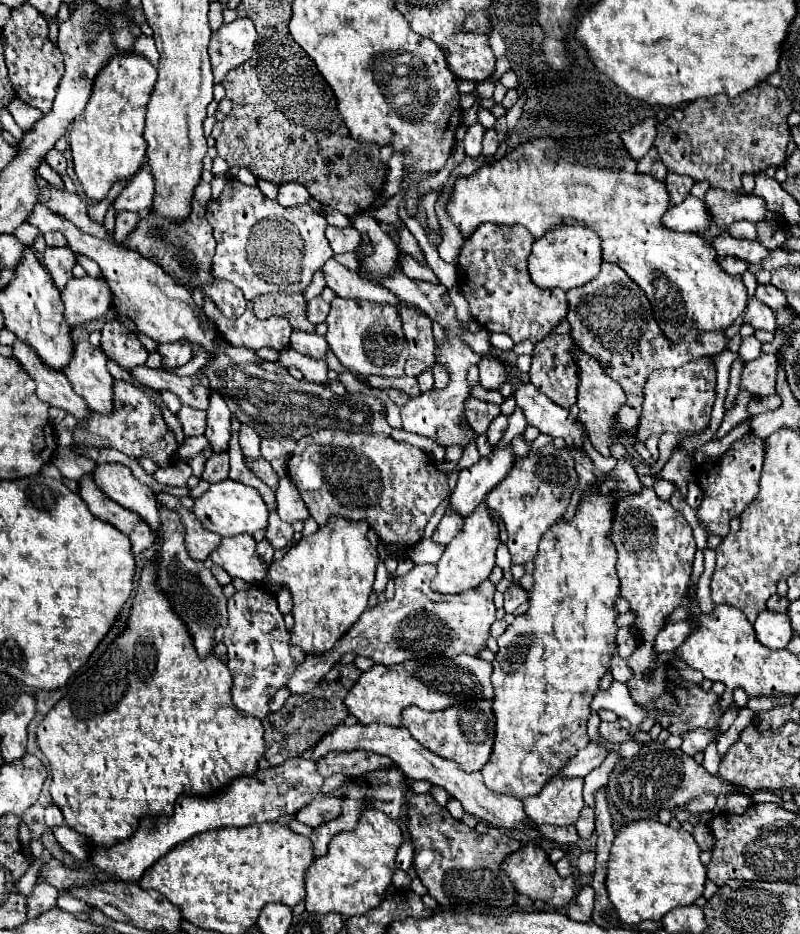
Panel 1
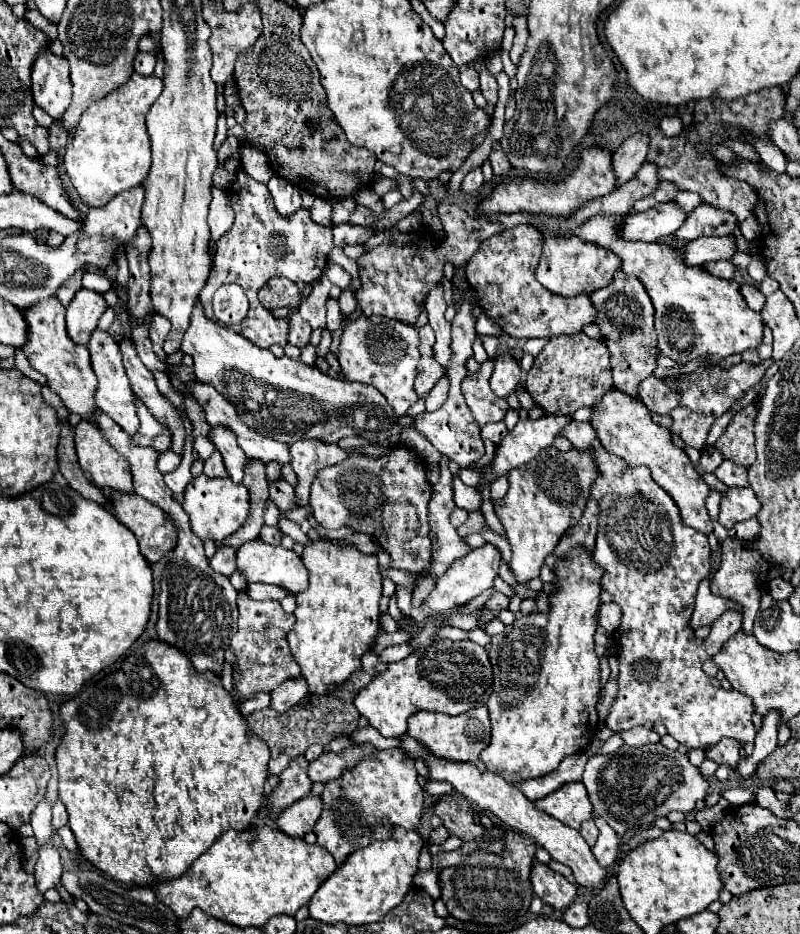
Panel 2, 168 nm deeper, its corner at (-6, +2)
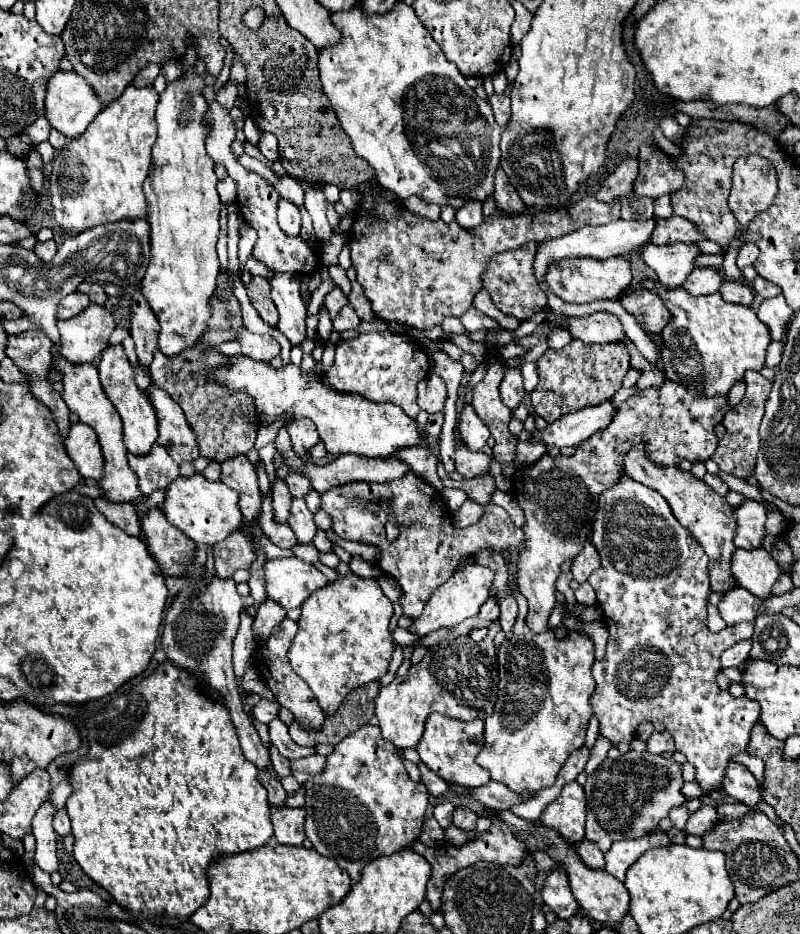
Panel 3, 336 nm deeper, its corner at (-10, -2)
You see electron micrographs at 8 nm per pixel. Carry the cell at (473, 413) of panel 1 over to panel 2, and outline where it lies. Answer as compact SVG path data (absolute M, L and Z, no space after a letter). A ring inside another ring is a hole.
M492 359L482 363L480 369L476 373L470 373L466 381L460 385L462 395L478 425L498 423L504 419L508 411L506 399L496 397L490 389L490 383L488 383L490 375L492 375Z

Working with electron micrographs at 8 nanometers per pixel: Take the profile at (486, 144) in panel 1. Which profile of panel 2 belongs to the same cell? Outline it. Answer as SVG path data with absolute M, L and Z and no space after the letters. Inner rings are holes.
M498 141L494 143L488 161L490 161L492 171L494 171L496 177L500 177L500 175L508 175L508 173L510 173L510 163L508 163L508 159L506 159L506 155L504 155L504 151L502 151L502 147L500 147Z

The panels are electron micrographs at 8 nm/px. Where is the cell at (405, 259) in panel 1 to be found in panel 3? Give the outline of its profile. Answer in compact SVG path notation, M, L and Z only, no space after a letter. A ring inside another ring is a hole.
M462 403L460 433L462 433L464 443L472 451L480 451L490 439L490 429L480 421L480 417L476 415L476 411L472 409L470 403Z

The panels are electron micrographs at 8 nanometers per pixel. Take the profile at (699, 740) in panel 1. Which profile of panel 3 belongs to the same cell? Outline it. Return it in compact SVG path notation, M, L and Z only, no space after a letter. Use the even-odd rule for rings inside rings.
M736 761L728 763L726 779L724 779L722 787L724 787L724 791L728 795L736 797L740 803L746 803L752 809L760 801L760 785L752 777L752 773L744 765L740 765Z

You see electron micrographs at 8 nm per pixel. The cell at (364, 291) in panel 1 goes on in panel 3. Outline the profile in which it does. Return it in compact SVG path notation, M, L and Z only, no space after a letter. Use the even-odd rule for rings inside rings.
M344 307L344 309L338 313L338 317L334 319L334 329L340 331L340 333L342 333L342 331L350 331L350 329L356 329L358 323L360 323L360 319L358 319L356 311L354 311L352 307Z

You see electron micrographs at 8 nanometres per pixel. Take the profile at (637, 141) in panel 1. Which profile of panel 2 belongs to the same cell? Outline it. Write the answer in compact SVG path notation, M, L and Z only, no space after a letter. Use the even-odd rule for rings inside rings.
M632 135L628 137L612 155L612 169L618 185L630 181L646 159L646 135Z

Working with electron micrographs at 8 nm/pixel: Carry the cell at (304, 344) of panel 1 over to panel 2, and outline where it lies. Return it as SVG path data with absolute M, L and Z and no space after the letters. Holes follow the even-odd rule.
M292 311L288 317L286 317L288 325L290 325L290 333L288 333L288 343L296 347L304 347L310 339L310 325L308 321L302 319L302 315L298 311Z

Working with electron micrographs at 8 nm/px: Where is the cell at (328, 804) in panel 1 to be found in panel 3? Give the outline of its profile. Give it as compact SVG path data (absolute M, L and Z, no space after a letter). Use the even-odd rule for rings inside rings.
M280 807L272 815L272 825L274 825L274 837L282 845L302 845L306 839L304 833L304 817L306 809L290 809L290 807Z

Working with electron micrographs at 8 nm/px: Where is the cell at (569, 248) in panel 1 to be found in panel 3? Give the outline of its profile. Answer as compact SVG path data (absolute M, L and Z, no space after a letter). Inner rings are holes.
M610 257L606 261L598 259L558 259L558 263L550 263L546 275L544 275L550 291L560 297L566 303L590 303L596 299L616 299L626 287L632 283L632 271L630 271L630 261L624 257Z

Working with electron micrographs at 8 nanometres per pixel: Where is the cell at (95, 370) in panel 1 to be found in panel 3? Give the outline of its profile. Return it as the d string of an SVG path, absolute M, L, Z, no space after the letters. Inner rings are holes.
M108 345L102 351L102 361L98 365L98 371L100 371L100 381L102 381L106 397L112 401L112 405L116 407L116 411L122 417L122 427L124 427L122 433L124 433L126 449L134 455L146 455L158 437L156 413L154 413L154 407L150 405L148 397L138 389L138 385L134 381L134 371L130 371L130 363L124 355L122 345Z

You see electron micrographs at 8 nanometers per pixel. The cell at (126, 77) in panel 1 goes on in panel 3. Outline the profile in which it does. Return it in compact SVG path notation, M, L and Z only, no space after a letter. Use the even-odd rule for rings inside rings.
M128 85L118 101L104 107L90 127L70 143L68 157L56 159L48 167L48 183L54 207L54 219L66 231L86 231L96 225L136 219L146 215L142 183L152 163L152 145L156 141L154 111L158 93L154 87L138 89Z

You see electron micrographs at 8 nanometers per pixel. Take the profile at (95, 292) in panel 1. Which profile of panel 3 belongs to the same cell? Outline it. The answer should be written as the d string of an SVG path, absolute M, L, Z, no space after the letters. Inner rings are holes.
M90 303L82 315L58 321L58 329L62 337L62 357L72 363L86 363L94 361L102 353L116 323L106 307Z

